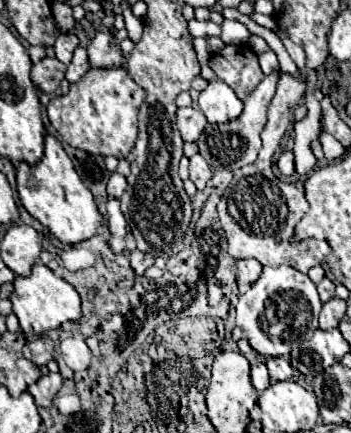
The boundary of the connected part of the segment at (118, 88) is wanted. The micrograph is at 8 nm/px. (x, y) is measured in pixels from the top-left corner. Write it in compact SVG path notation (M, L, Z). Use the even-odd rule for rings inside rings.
M125 66L91 68L79 82L69 86L69 92L51 98L47 116L59 136L77 150L99 156L127 158L137 140L137 112L147 92L129 76Z

